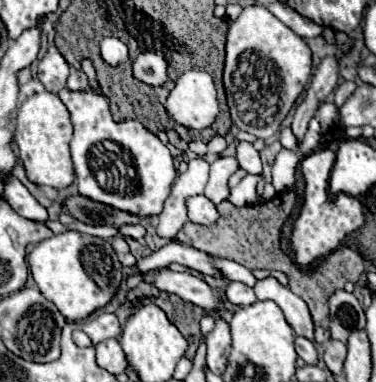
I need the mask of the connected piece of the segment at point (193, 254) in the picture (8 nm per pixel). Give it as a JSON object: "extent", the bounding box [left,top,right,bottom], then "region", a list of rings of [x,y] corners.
{"extent":[135,242,223,278],"region":[[[167,242],[163,248],[159,248],[157,252],[153,252],[151,256],[141,258],[135,266],[139,272],[151,272],[157,268],[165,268],[171,262],[179,262],[195,272],[201,272],[205,276],[213,276],[213,278],[223,278],[223,274],[215,268],[211,256],[207,256],[205,252],[187,246],[187,244],[179,244],[179,242]]]}

